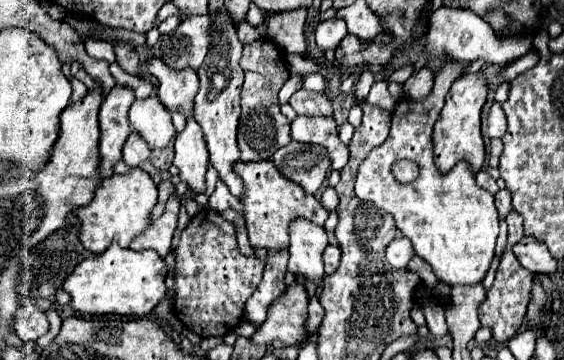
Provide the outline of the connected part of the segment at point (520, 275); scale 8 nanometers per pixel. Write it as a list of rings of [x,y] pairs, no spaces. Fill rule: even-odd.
[[[510,211],[510,215],[506,217],[506,223],[508,223],[508,247],[500,259],[500,265],[498,265],[498,271],[496,271],[496,279],[494,279],[494,285],[492,289],[486,293],[486,301],[480,305],[478,309],[478,315],[480,315],[480,325],[482,327],[490,327],[492,329],[492,335],[494,339],[498,341],[506,341],[510,339],[518,327],[522,325],[524,321],[524,313],[526,313],[526,305],[530,301],[530,287],[532,287],[532,281],[534,281],[534,275],[524,269],[516,257],[512,255],[512,245],[518,243],[522,237],[524,237],[524,231],[522,231],[522,217],[516,213],[516,211]]]

